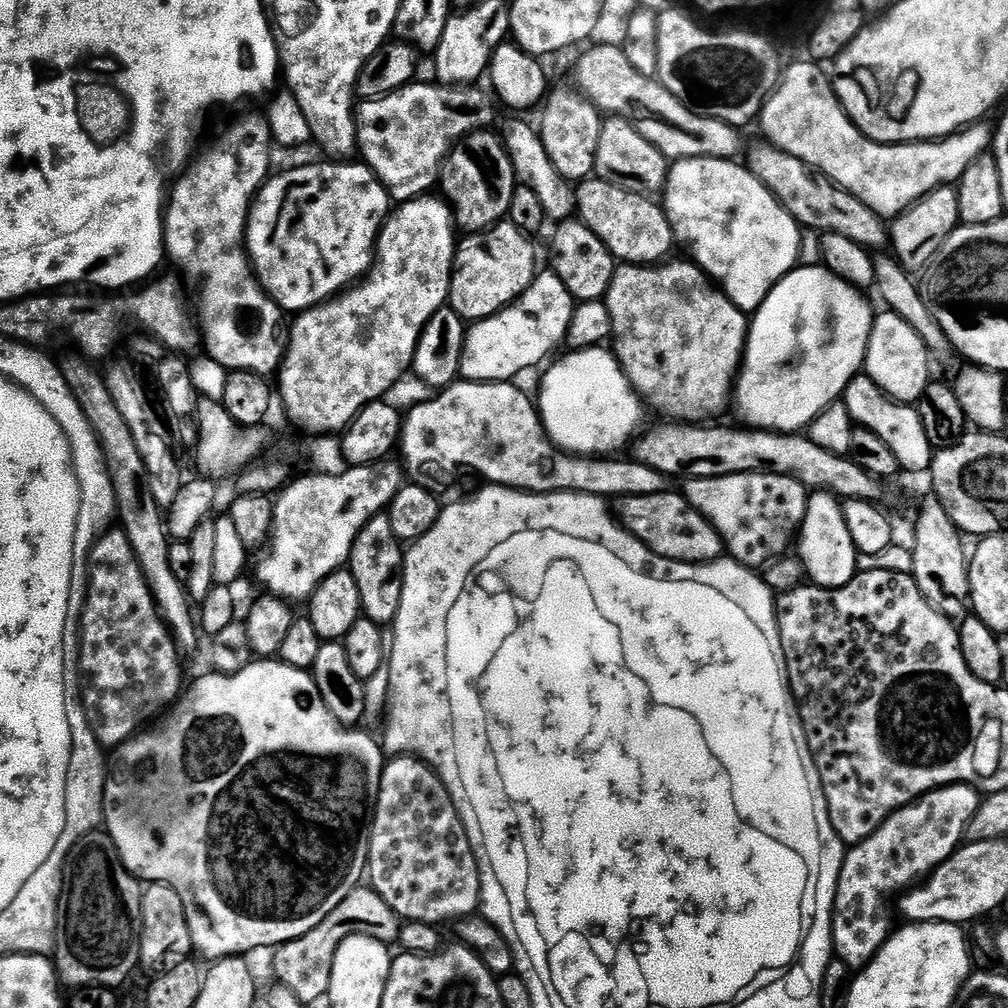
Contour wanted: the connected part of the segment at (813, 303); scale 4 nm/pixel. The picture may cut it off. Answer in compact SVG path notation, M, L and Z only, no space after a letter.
M797 266L770 290L750 320L734 404L744 415L743 423L770 432L799 433L843 397L848 383L861 375L872 333L874 311L859 287L838 277L825 266Z

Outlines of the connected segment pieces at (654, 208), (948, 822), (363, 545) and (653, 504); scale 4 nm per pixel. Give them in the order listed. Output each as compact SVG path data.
M589 178L579 181L576 193L576 209L578 219L608 248L613 258L625 264L647 264L649 266L661 263L664 256L674 248L674 237L668 216L663 207L656 204L651 195L634 193L630 190L611 184L599 178Z
M951 784L945 788L936 788L932 792L927 792L915 804L907 804L905 808L900 808L889 816L887 822L870 838L847 849L844 865L836 883L836 901L832 914L832 947L839 963L853 970L868 967L880 953L889 936L893 935L892 899L896 895L899 897L907 893L913 886L931 877L941 864L951 860L965 839L968 825L972 823L976 811L980 809L981 799L981 793L970 784Z
M381 514L373 518L360 531L348 557L347 567L358 582L358 594L363 615L381 626L396 623L398 606L402 606L402 586L404 585L404 553L402 542L390 526L390 518Z
M665 490L658 494L622 496L615 501L614 512L619 524L630 534L634 534L651 550L662 558L677 560L683 564L708 564L721 559L726 549L718 530L710 526L694 506L679 491Z

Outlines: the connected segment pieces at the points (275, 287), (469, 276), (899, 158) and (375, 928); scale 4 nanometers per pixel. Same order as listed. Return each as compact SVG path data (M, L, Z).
M363 162L304 164L265 180L248 210L246 247L256 279L285 313L299 314L367 277L374 263L376 239L390 215L390 193Z
M501 222L484 232L473 232L459 241L456 249L456 263L452 269L452 289L448 292L450 307L466 322L485 320L498 314L503 308L515 302L532 285L538 275L536 248L531 244L529 233L523 232L511 222Z
M807 62L808 64L792 64L787 65L786 71L783 73L779 88L773 92L772 96L766 103L764 108L760 111L758 117L758 125L765 132L767 143L778 146L782 150L786 150L786 154L794 154L794 158L802 158L802 162L806 162L809 166L816 169L817 172L822 173L823 176L828 176L832 179L832 183L837 184L840 188L844 188L850 194L854 194L854 198L858 198L867 208L874 210L874 214L878 214L882 218L895 218L903 214L908 208L920 201L924 196L929 196L936 188L945 186L952 186L959 181L960 177L964 175L970 165L973 164L980 156L985 155L993 147L994 132L990 127L987 128L987 123L977 122L967 128L961 128L960 131L955 132L953 136L946 136L939 140L930 140L927 142L913 142L911 144L880 144L877 140L871 140L870 137L864 135L863 132L857 128L851 118L846 114L846 110L841 106L839 98L836 96L836 91L832 89L832 80L823 72L821 65L816 62Z
M371 886L355 888L334 913L318 924L300 940L292 940L281 945L276 954L276 980L288 987L304 1004L322 1000L328 993L330 974L333 973L334 956L337 948L354 935L372 937L376 941L394 944L399 941L402 922L396 912L390 910L390 906Z

